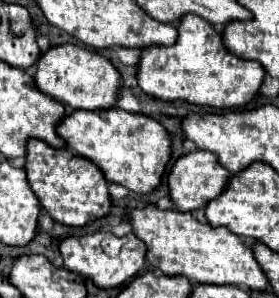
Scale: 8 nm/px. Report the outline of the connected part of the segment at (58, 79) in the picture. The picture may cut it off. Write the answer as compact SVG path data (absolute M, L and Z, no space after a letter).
M61 45L45 51L37 61L35 83L43 93L61 101L69 111L113 109L117 107L119 91L123 87L123 79L115 65L107 57L83 49L81 45Z

